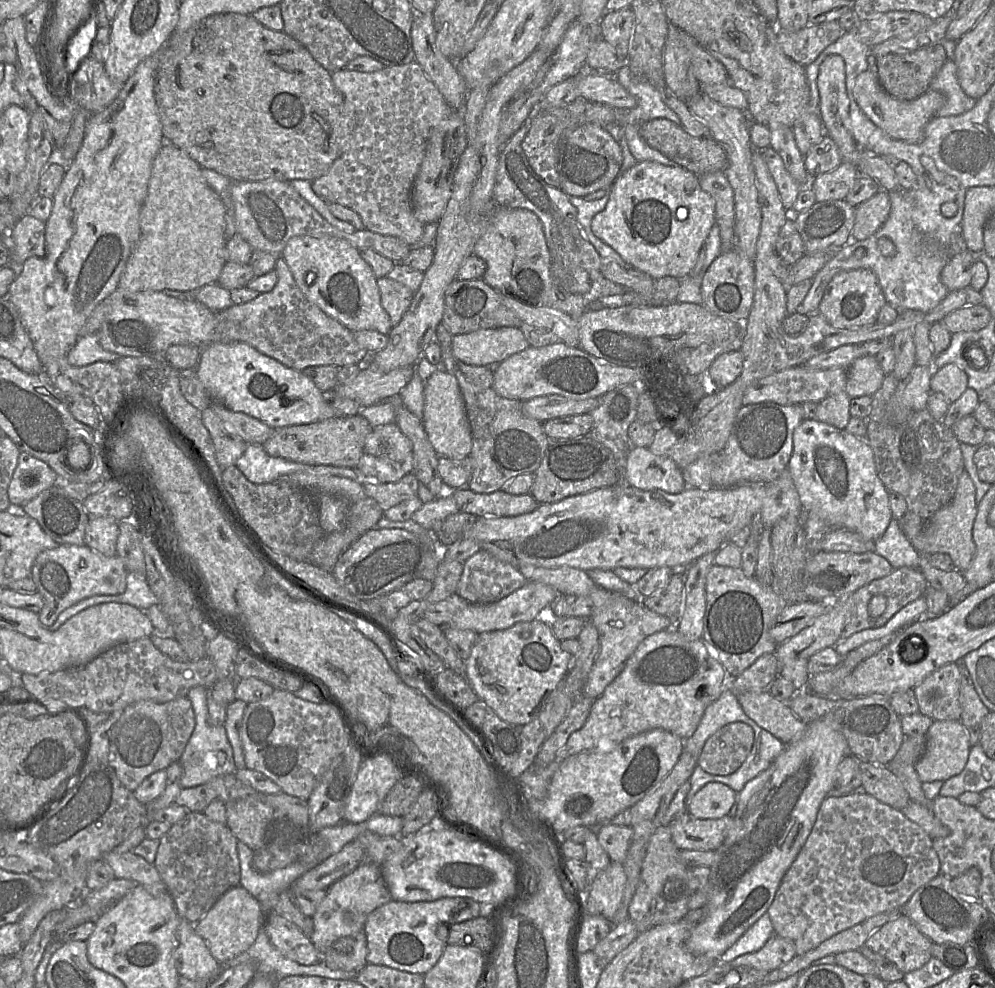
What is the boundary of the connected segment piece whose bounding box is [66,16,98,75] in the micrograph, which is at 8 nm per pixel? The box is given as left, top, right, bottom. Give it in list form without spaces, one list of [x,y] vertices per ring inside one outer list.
[[[93,16],[68,40],[66,71],[69,75],[72,75],[83,59],[90,55],[91,45],[96,36],[97,30],[97,20],[96,17]]]

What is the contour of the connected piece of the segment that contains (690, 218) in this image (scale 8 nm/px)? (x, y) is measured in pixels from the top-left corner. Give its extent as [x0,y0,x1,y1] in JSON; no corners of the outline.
[591,161,715,278]

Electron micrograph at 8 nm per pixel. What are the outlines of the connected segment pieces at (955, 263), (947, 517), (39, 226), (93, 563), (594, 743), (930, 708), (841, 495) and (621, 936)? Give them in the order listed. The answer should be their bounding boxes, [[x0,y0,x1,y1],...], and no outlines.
[[940,249,976,292],[910,470,977,572],[7,213,45,278],[30,544,127,628],[555,628,728,764],[913,662,962,722],[787,419,893,541],[594,918,639,967]]

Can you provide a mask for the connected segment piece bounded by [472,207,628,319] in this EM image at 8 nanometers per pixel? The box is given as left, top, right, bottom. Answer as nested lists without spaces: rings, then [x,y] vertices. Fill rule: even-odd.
[[[495,207],[486,217],[483,231],[473,253],[486,264],[484,281],[501,294],[511,295],[535,307],[551,307],[578,319],[589,304],[601,297],[623,294],[624,286],[601,277],[585,294],[572,294],[559,286],[551,272],[552,257],[546,244],[543,226],[538,217],[523,208]]]

